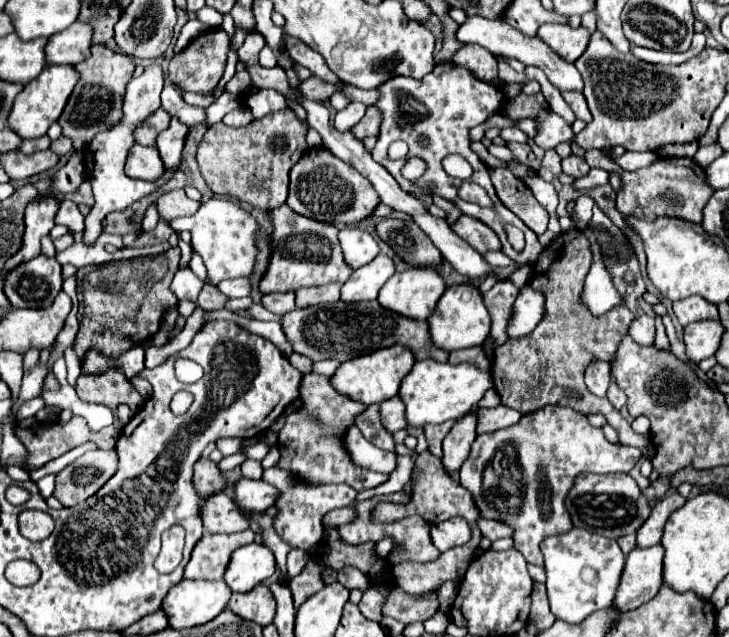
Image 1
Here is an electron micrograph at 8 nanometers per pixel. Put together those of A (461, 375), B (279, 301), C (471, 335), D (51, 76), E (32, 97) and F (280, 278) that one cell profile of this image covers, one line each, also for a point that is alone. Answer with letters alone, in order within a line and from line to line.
A
B
C
D E
F

